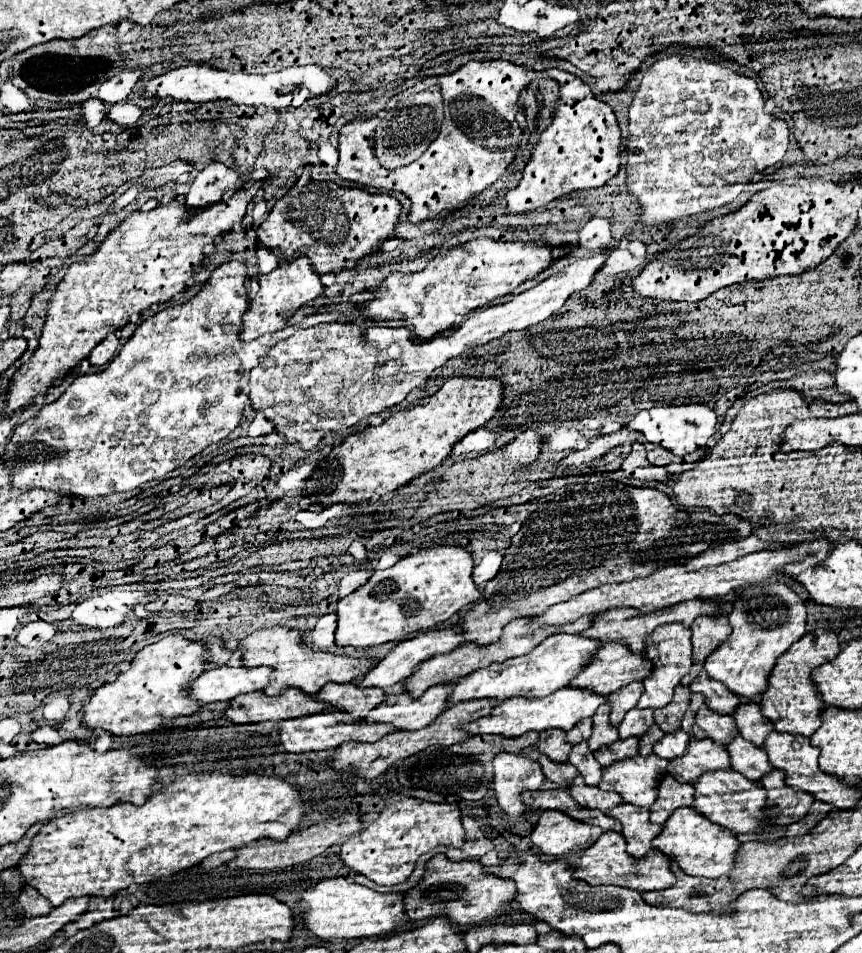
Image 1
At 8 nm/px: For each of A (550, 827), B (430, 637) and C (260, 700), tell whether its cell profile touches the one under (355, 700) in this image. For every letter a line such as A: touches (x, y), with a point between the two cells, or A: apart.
A: apart
B: touches (370, 687)
C: touches (320, 701)

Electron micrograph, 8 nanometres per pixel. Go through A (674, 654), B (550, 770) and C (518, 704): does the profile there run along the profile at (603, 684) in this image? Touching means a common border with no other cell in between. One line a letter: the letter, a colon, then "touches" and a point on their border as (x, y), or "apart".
A: touches (651, 665)
B: apart
C: touches (587, 690)

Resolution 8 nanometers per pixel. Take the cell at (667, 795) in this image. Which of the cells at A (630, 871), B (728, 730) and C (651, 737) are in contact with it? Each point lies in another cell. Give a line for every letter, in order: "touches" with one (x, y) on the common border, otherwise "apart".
A: apart
B: apart
C: apart

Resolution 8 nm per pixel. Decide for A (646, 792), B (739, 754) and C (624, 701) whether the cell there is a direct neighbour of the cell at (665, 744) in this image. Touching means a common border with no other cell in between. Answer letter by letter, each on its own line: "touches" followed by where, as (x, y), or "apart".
A: touches (660, 757)
B: apart
C: apart

